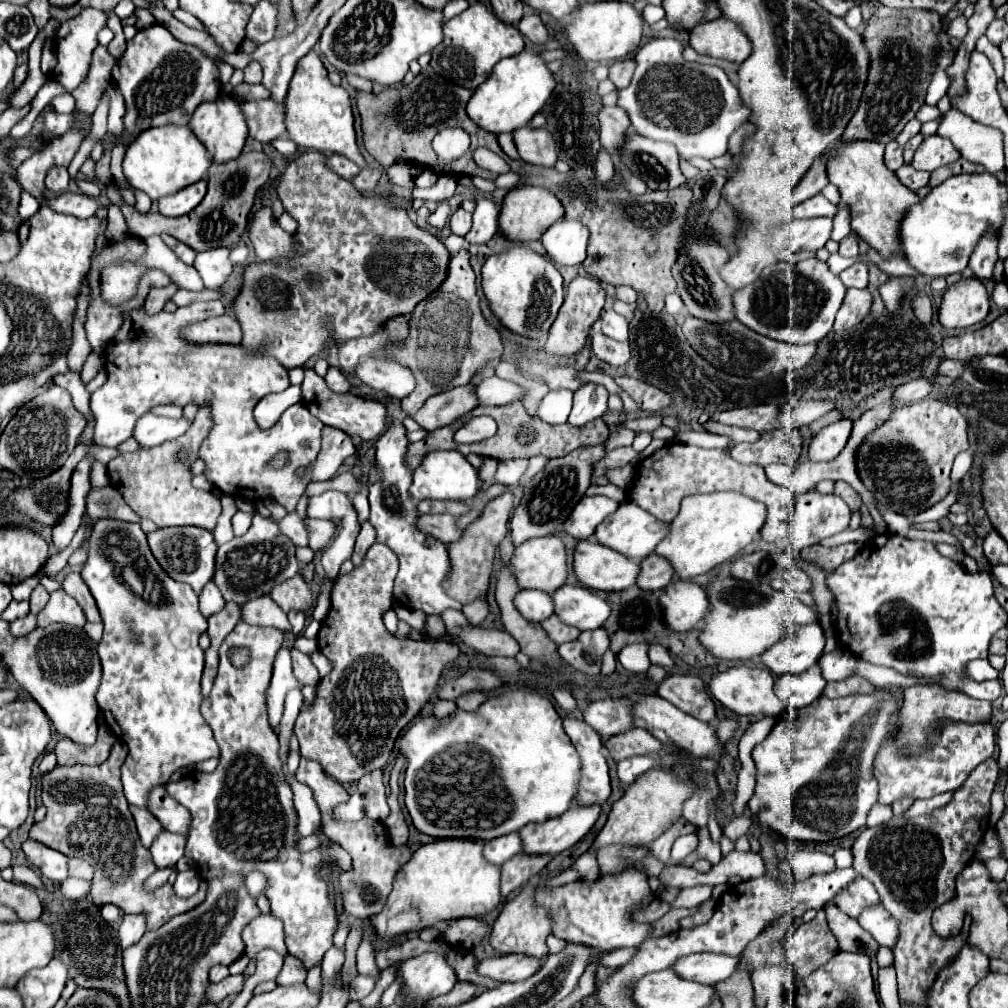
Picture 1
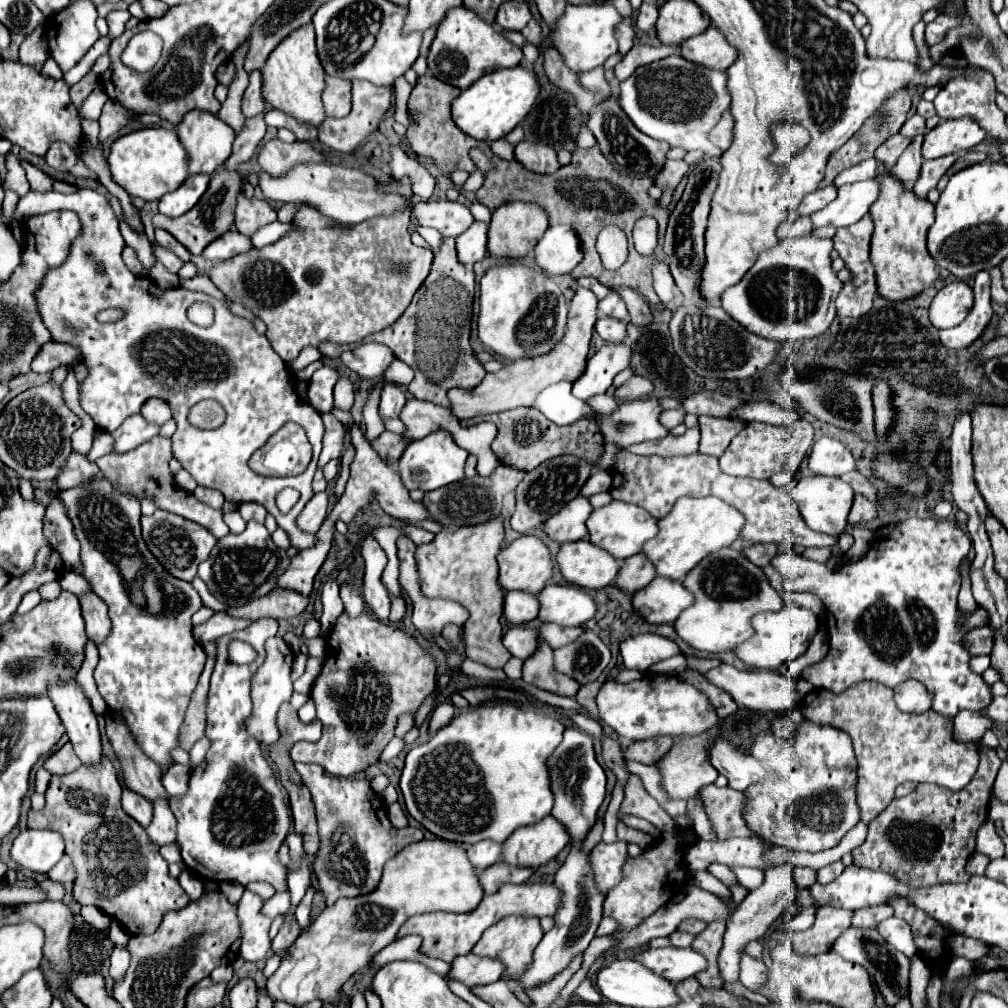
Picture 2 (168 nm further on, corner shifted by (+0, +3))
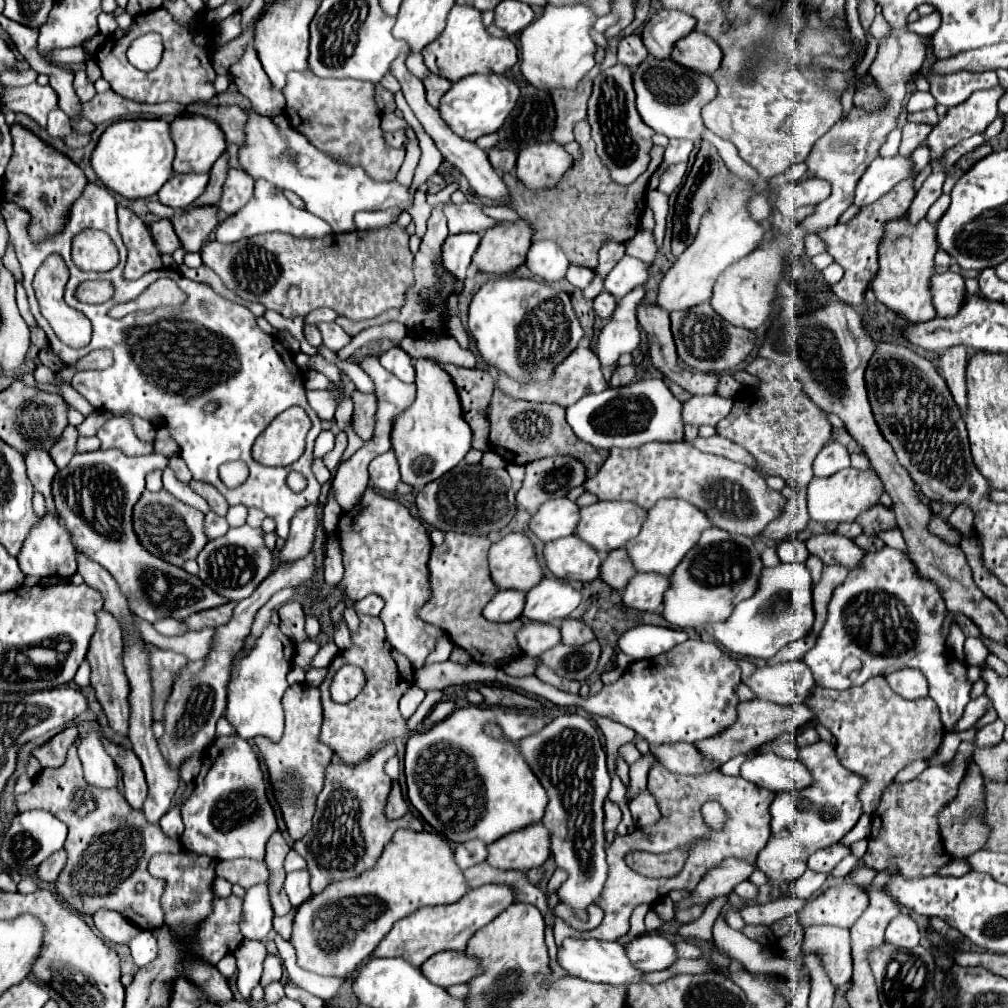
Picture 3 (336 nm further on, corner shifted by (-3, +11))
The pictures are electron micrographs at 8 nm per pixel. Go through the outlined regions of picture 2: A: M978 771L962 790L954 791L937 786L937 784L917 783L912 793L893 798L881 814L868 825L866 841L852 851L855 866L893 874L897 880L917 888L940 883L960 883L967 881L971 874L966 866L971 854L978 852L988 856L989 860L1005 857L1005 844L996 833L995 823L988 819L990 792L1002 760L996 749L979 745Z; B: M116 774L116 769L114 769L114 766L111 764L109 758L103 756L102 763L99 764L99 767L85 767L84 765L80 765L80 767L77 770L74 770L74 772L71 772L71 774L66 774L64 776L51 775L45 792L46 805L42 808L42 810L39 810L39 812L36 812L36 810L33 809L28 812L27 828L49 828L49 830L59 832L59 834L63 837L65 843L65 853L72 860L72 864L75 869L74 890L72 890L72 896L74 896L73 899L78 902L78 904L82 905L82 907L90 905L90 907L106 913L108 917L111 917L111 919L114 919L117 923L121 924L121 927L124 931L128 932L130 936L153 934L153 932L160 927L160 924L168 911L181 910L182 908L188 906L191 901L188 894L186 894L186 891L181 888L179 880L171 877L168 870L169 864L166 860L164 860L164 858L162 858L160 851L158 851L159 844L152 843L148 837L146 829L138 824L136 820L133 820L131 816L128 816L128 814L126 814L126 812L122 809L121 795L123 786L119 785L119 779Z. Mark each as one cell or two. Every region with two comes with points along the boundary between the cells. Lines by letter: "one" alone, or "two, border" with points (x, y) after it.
A: two, border (987, 818), (977, 829), (975, 851)
B: one

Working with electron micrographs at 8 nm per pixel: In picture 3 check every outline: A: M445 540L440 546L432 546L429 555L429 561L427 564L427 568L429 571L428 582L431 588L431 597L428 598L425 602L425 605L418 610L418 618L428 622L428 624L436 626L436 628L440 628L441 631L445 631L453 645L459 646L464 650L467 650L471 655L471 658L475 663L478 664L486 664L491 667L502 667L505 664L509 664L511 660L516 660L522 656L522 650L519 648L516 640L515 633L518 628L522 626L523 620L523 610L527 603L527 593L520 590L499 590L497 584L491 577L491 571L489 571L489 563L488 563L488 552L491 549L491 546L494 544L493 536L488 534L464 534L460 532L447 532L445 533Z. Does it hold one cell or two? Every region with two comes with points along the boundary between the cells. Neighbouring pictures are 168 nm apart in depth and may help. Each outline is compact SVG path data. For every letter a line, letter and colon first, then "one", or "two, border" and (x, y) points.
A: two, border (499, 590), (484, 606), (482, 613), (492, 621), (521, 620)

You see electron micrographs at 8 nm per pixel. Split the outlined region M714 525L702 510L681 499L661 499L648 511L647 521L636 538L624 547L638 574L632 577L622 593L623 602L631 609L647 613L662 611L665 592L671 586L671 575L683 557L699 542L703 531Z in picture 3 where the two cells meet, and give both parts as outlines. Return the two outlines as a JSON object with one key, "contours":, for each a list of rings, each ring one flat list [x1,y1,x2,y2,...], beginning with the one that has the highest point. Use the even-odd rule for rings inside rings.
{"contours":[[[661,499,648,511,647,521,636,538,624,547,638,573,657,573,671,577,683,557,699,542,703,531,714,525,702,510,681,499]],[[638,573,622,593,623,602,631,609,647,613,662,611,665,592,671,586,668,576,657,573]]]}

